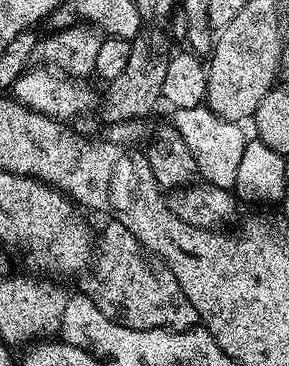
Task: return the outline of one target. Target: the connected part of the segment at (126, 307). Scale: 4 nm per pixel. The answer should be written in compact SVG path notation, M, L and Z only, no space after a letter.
M110 222L103 232L97 233L89 276L85 295L90 296L92 302L96 302L96 310L100 310L100 314L114 324L132 330L166 328L169 332L199 327L196 306L192 306L184 290L180 290L176 274L168 270L163 260L147 252L136 234L132 234L132 230L124 230L120 223Z

